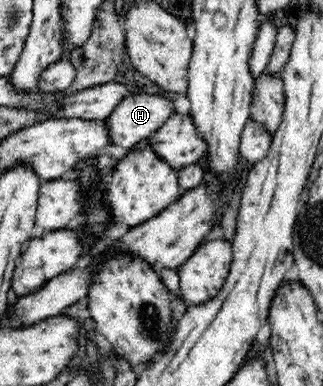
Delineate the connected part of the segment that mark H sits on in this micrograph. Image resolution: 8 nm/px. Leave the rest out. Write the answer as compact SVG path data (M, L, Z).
M131 94L123 98L105 120L111 144L131 150L159 131L175 112L168 98L157 94Z

